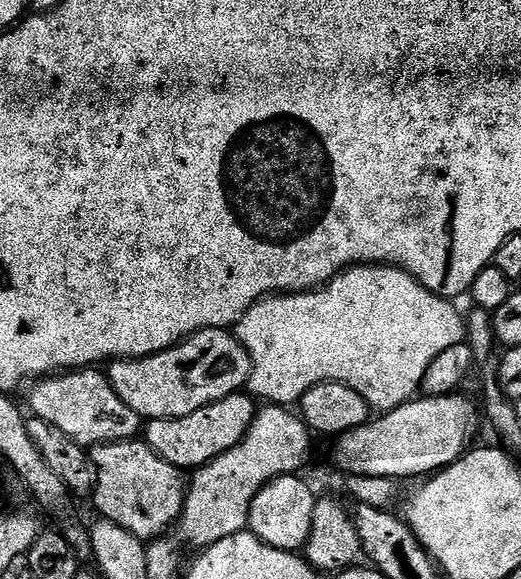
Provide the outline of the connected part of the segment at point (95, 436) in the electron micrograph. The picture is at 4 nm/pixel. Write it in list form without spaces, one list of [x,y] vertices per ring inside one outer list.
[[[86,368],[34,381],[28,387],[28,413],[59,428],[59,432],[71,436],[71,440],[86,448],[96,448],[106,442],[128,442],[136,439],[143,430],[142,418],[135,412],[135,408],[127,408],[127,404],[119,400],[108,377],[99,371],[97,368]]]

